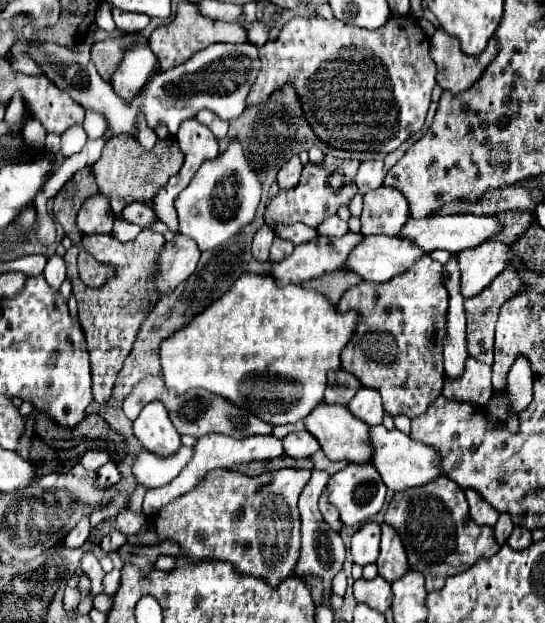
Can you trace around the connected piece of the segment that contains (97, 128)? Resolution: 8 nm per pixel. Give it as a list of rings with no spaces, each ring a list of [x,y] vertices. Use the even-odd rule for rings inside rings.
[[[87,111],[85,121],[83,121],[83,129],[87,131],[89,139],[97,139],[105,133],[105,119],[95,111]]]

